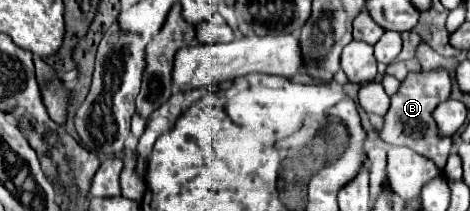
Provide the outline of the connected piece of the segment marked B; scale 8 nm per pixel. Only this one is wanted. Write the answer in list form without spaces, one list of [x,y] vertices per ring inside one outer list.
[[[419,69],[405,77],[405,81],[399,85],[397,93],[391,97],[391,107],[383,117],[383,127],[379,129],[379,137],[389,145],[403,145],[413,149],[415,153],[431,159],[441,171],[447,163],[447,157],[453,149],[453,137],[441,137],[437,131],[437,125],[433,121],[435,107],[445,101],[451,95],[453,81],[447,69]]]

